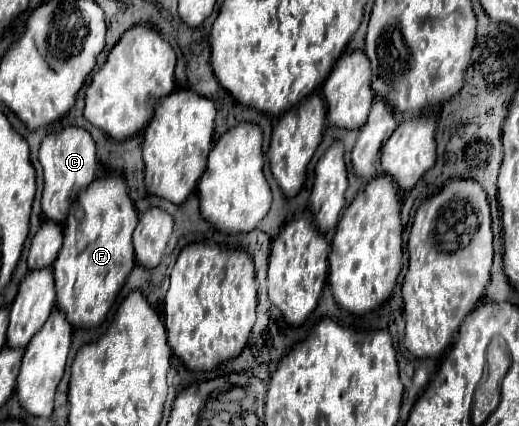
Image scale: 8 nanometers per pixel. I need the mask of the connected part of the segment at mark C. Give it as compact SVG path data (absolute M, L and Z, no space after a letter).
M66 127L60 133L48 133L40 143L38 161L44 171L44 191L42 191L42 213L54 223L66 221L66 211L76 193L88 187L96 175L96 147L90 133L82 127Z

